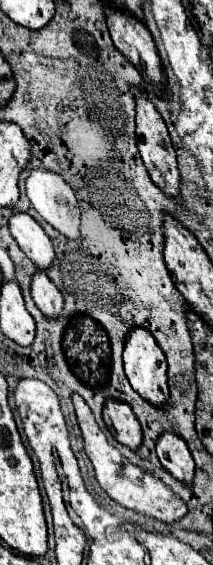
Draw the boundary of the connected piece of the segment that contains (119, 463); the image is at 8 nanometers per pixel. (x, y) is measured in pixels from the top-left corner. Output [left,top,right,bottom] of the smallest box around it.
[73,394,187,522]

